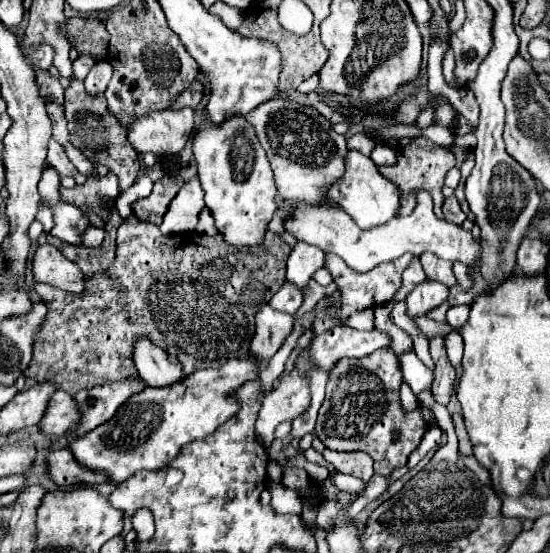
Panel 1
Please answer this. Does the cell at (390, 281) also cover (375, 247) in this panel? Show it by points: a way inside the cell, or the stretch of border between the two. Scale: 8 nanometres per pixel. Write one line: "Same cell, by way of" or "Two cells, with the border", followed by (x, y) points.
Two cells, with the border (377, 269), (380, 264), (393, 262), (394, 260), (400, 259), (403, 255), (407, 255), (407, 253), (413, 254), (415, 257)

